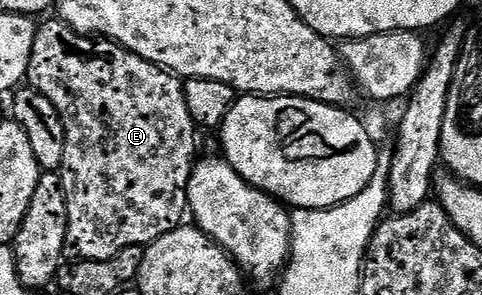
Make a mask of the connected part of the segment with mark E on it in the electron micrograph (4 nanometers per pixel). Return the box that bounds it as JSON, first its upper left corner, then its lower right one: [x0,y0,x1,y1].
[26,18,197,260]

